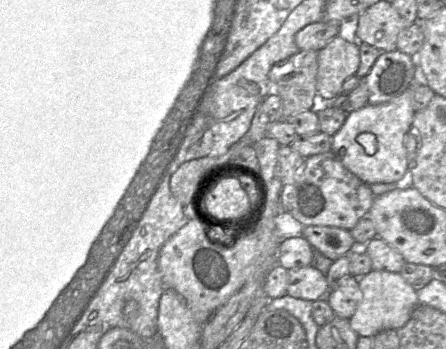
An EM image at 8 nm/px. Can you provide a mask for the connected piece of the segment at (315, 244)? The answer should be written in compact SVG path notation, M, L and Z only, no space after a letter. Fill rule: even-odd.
M304 226L303 237L313 249L319 250L329 259L338 258L351 253L357 248L351 230L331 226Z

